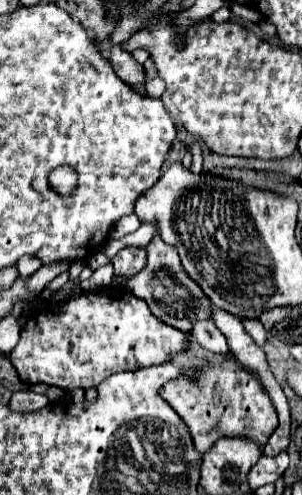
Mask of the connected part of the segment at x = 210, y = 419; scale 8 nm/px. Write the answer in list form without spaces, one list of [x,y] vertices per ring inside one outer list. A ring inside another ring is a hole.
[[[232,355],[222,361],[204,357],[198,365],[188,367],[186,371],[188,375],[180,375],[178,379],[162,385],[160,395],[188,425],[194,447],[200,453],[206,453],[220,437],[248,437],[258,441],[262,447],[268,443],[270,435],[278,427],[276,407],[272,405],[272,399],[262,383],[252,373],[242,369]]]

